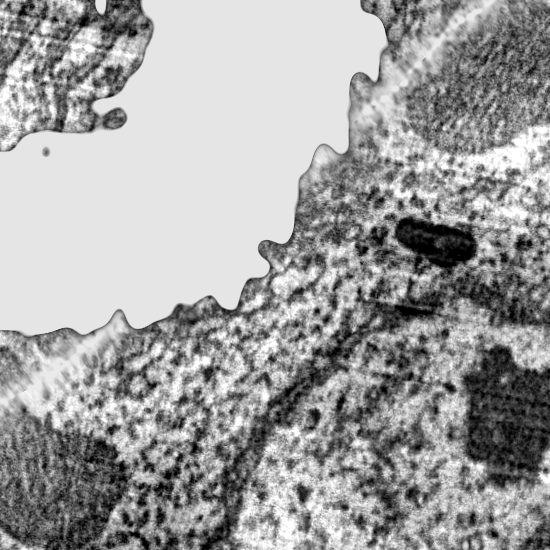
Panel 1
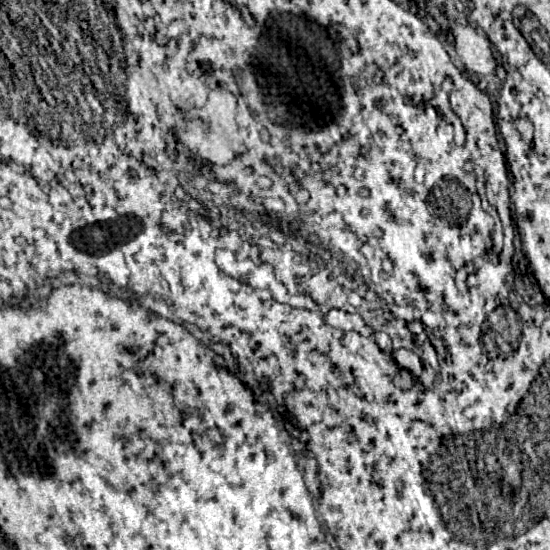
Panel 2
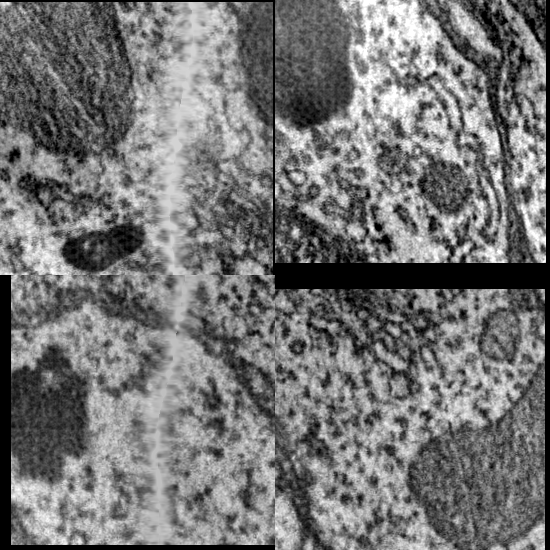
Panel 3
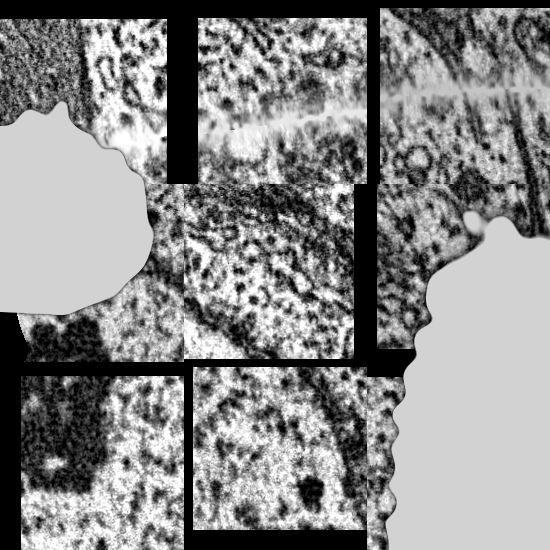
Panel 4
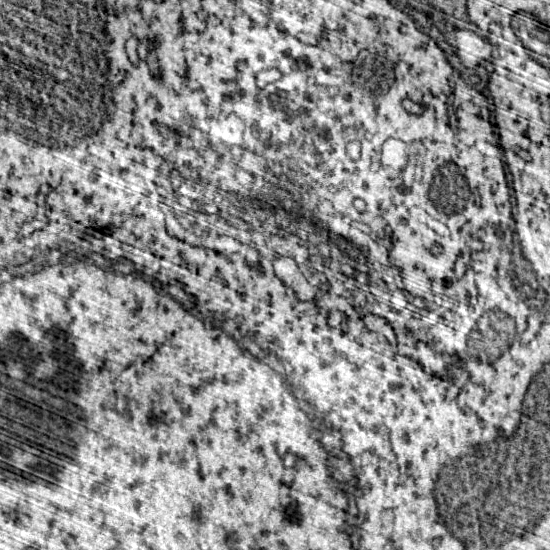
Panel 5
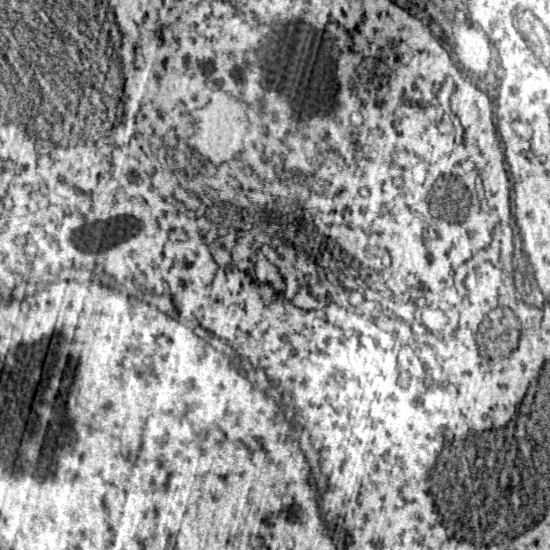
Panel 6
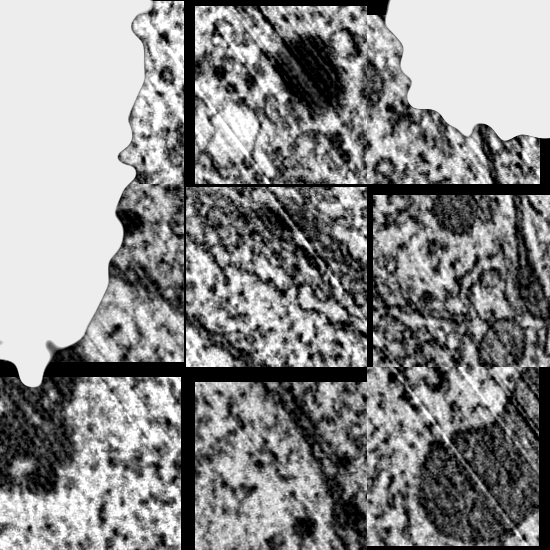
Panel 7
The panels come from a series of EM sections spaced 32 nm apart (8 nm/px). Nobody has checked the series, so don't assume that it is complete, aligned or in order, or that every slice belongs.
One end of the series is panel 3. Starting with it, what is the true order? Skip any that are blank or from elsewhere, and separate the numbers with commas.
3, 1, 2, 6, 7, 4, 5

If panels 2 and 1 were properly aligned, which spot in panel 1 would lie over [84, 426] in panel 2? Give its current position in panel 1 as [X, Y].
[457, 432]

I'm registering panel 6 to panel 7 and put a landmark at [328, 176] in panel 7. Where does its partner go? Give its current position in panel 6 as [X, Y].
[317, 171]

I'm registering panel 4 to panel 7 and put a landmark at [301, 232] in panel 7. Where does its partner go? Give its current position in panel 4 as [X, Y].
[296, 219]

